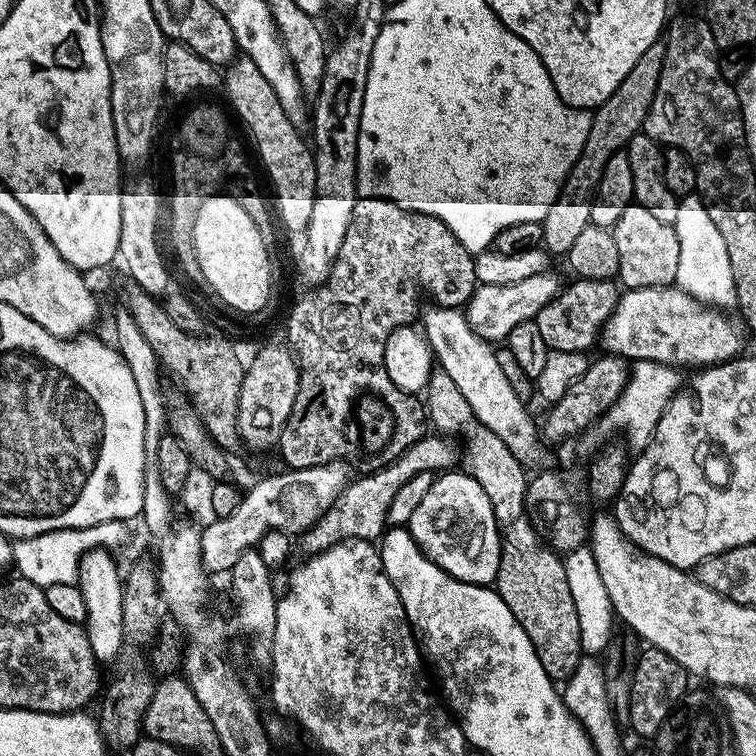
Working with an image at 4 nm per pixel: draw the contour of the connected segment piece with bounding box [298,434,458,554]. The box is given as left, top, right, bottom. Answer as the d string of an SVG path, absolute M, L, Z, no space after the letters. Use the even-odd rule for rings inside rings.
M426 434L411 444L394 462L364 474L368 476L360 476L357 480L355 477L344 487L342 494L338 494L334 507L302 533L298 540L299 547L301 544L305 553L315 554L347 540L379 541L389 527L388 511L394 502L394 494L398 494L398 490L402 490L402 486L406 486L414 474L443 474L457 467L458 448L452 444L455 443L443 434Z

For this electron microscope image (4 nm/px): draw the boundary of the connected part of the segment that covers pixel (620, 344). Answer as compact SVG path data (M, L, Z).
M646 286L645 288L629 288L621 291L620 301L604 324L598 341L599 347L605 353L621 356L629 362L649 360L659 364L670 364L677 369L696 368L703 369L713 364L723 364L741 355L740 332L727 320L723 311L709 305L700 304L690 294L675 286Z

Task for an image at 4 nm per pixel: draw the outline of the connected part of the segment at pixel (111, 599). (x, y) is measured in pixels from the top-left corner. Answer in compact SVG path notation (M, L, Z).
M92 548L82 559L80 559L80 578L78 586L82 590L82 598L86 598L86 631L88 641L92 647L92 653L97 661L112 660L120 652L120 647L125 647L124 638L124 581L122 572L116 569L116 560L111 551L102 548Z

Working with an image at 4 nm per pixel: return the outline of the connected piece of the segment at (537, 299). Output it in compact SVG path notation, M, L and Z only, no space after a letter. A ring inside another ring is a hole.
M549 270L544 273L534 274L530 278L525 278L516 285L484 285L476 287L474 294L468 300L463 309L464 316L468 319L470 330L478 334L478 338L489 342L507 341L510 330L527 320L535 320L538 310L546 306L562 290L562 283Z

